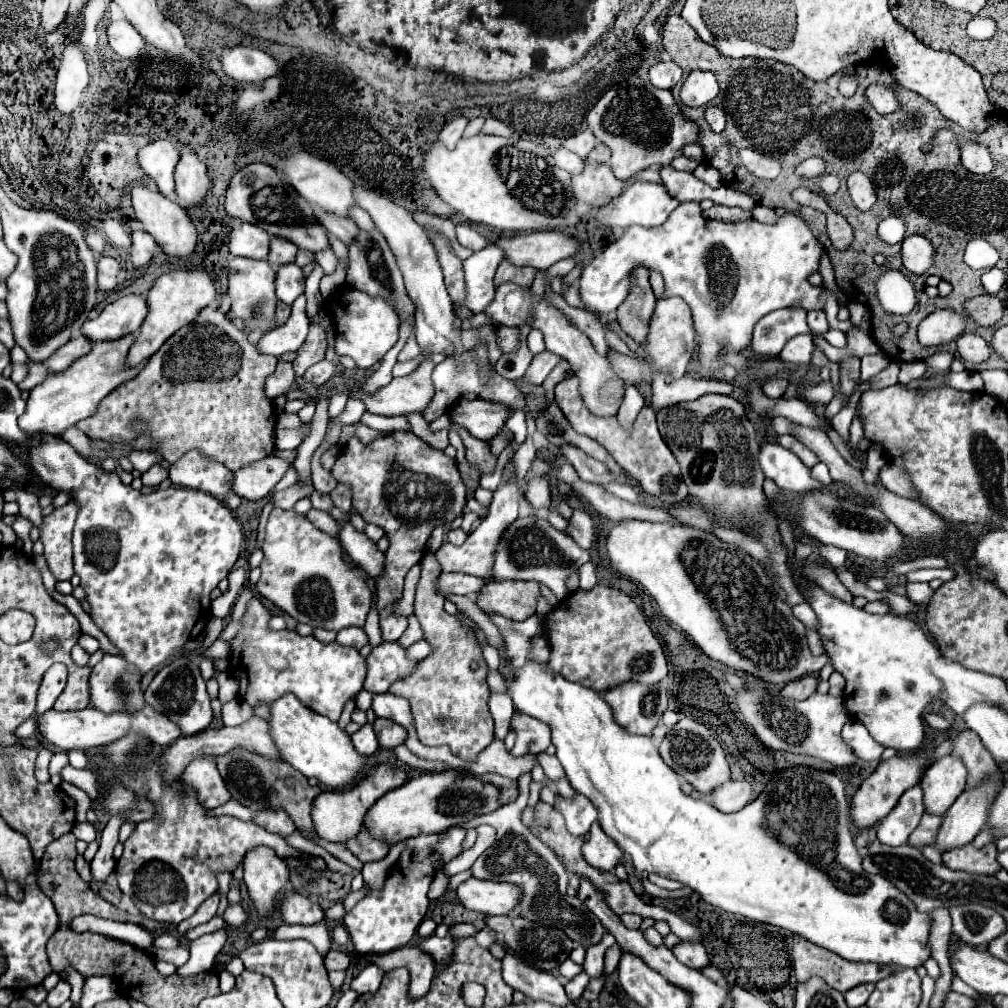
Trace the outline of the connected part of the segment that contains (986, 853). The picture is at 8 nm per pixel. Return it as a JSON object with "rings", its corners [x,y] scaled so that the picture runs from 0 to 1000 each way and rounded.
{"rings":[[[986,835],[968,841],[964,837],[958,837],[954,841],[942,841],[942,845],[935,845],[937,859],[944,863],[958,863],[966,867],[986,867],[992,857],[988,855],[988,839]]]}

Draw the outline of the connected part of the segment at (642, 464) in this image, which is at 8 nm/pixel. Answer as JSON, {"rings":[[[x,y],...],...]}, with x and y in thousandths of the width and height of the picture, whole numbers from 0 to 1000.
{"rings":[[[565,373],[565,377],[558,377],[552,381],[550,385],[552,391],[552,399],[558,405],[558,409],[562,411],[562,415],[565,417],[567,425],[573,431],[579,431],[587,437],[591,437],[593,440],[597,440],[605,452],[611,456],[611,460],[625,472],[631,474],[631,478],[635,480],[635,484],[641,490],[647,490],[651,494],[655,494],[659,500],[671,500],[671,498],[679,498],[683,494],[683,484],[677,478],[675,472],[675,462],[669,454],[669,450],[665,448],[665,444],[661,442],[661,438],[657,437],[657,433],[653,431],[651,425],[651,411],[647,407],[647,403],[639,403],[633,411],[633,415],[629,417],[627,425],[619,425],[611,413],[589,413],[583,409],[581,401],[577,401],[577,391],[573,389],[573,375]]]}

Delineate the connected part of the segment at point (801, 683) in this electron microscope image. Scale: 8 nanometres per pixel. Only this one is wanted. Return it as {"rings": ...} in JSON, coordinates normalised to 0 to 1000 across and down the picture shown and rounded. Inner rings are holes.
{"rings":[[[796,671],[796,673],[792,673],[792,675],[782,677],[782,679],[776,683],[776,688],[782,690],[782,692],[788,692],[788,694],[798,694],[798,692],[802,692],[804,688],[810,687],[810,681],[812,681],[812,673],[810,673],[810,671]]]}

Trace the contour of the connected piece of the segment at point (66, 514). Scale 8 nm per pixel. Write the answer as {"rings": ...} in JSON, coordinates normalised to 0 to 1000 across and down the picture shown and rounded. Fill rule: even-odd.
{"rings":[[[67,498],[56,504],[52,510],[44,512],[40,524],[40,536],[44,540],[44,552],[48,556],[50,567],[56,575],[69,575],[71,565],[71,522],[75,516],[75,500]]]}

